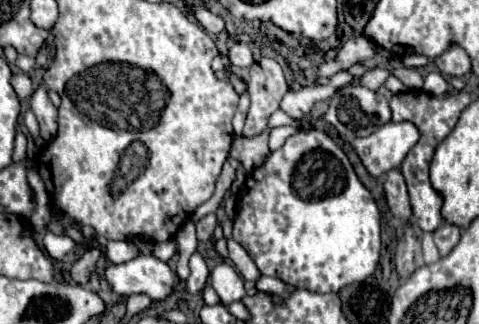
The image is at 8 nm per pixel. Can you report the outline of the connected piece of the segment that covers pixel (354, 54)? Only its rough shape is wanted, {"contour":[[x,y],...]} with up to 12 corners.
{"contour":[[355,35],[320,65],[322,77],[374,59],[375,45]]}

